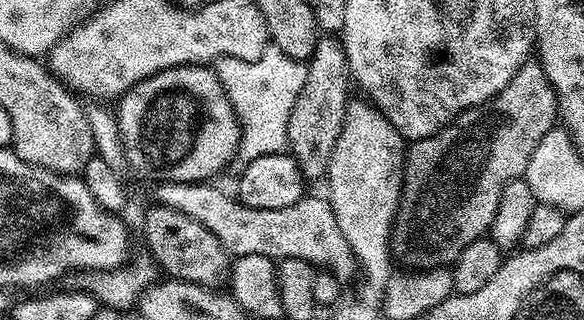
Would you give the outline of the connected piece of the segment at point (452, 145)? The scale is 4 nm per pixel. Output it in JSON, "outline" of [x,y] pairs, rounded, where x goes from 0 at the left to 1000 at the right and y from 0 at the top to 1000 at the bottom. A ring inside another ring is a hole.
{"outline":[[[904,184],[844,309],[798,341],[741,422],[702,444],[695,456],[683,656],[670,725],[671,806],[682,825],[685,816],[697,847],[736,847],[779,819],[803,759],[839,719],[844,672],[851,672],[851,634],[858,634],[858,597],[865,597],[872,569],[887,566],[901,544],[920,447],[933,434],[942,403],[952,400],[955,366],[957,325],[933,222],[921,188]]]}

